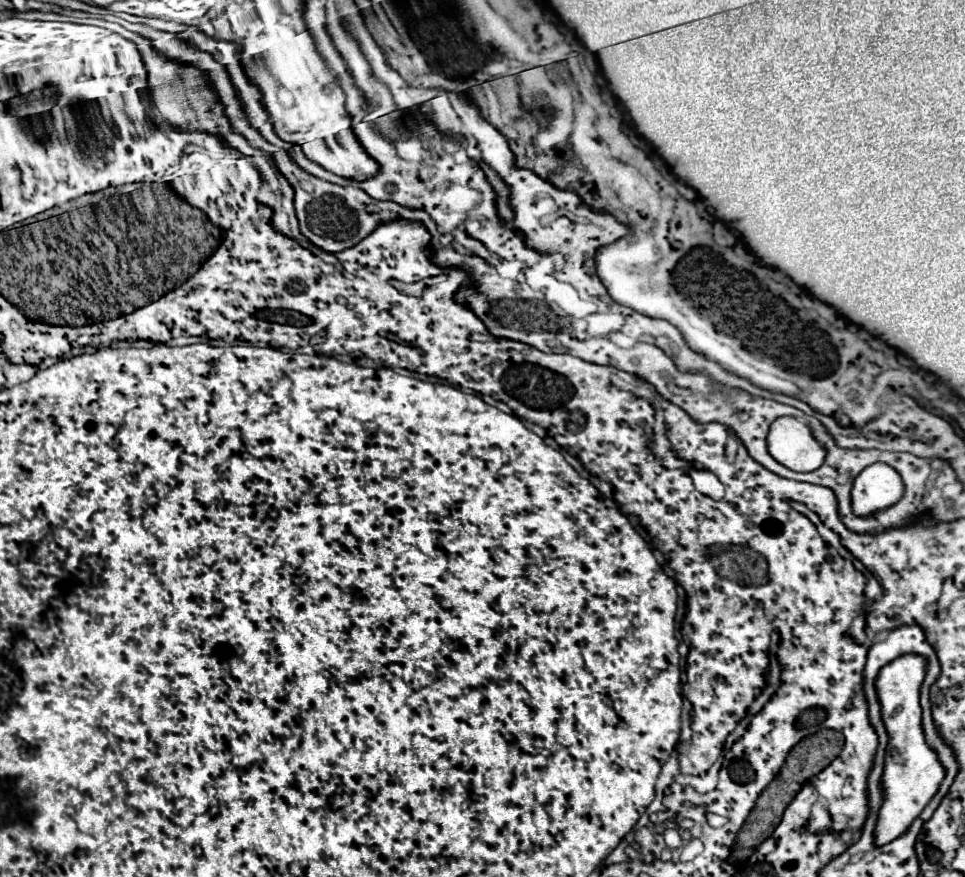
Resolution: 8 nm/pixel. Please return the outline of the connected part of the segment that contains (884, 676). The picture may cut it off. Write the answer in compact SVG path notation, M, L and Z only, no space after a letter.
M902 655L892 663L884 665L876 675L876 691L878 703L882 707L882 721L888 733L888 747L884 757L884 773L882 773L882 807L878 811L878 821L874 827L874 847L882 847L896 837L900 837L910 823L922 813L926 803L938 791L944 769L936 757L936 753L926 745L922 733L922 709L918 703L920 685L924 681L926 659L920 655Z

